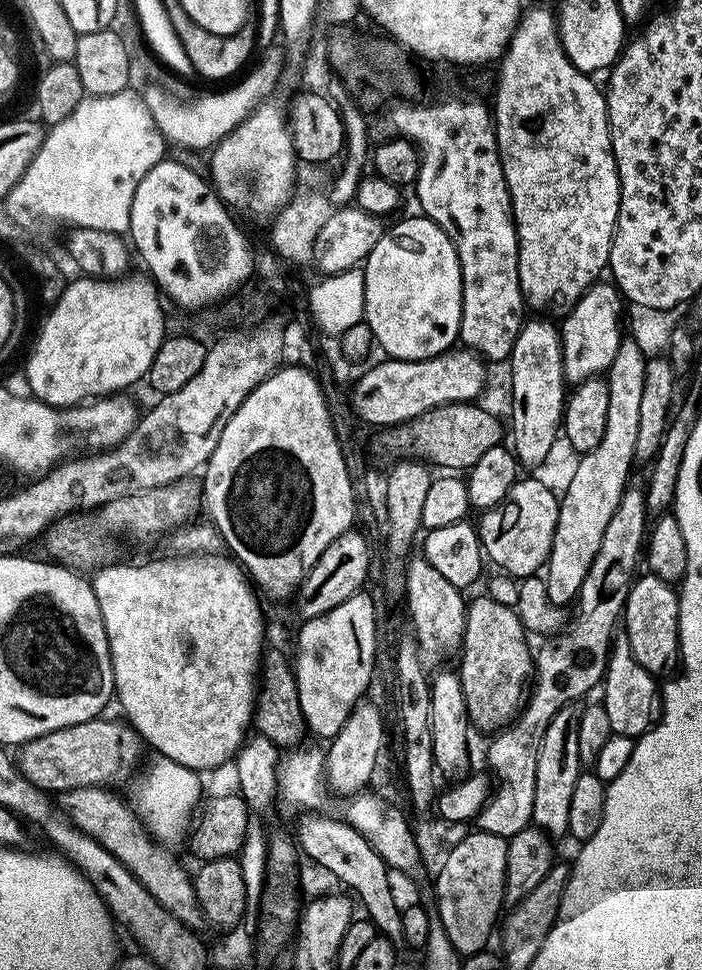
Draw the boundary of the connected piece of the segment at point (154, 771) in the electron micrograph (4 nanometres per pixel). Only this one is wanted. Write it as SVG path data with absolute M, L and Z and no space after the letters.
M156 758L140 784L139 819L157 841L165 840L168 844L176 844L187 834L192 811L199 806L200 796L202 797L202 789L197 773L173 760Z

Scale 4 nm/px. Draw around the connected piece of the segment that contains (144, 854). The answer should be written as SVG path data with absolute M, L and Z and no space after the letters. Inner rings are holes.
M100 786L76 788L68 792L68 804L64 804L64 797L59 793L56 806L63 815L70 817L77 829L107 849L168 912L186 925L195 925L194 922L201 919L202 913L189 873L187 876L185 870L178 864L172 864L168 857L154 854L155 843L145 829L138 826L133 811L131 814L114 795L107 792L107 789Z

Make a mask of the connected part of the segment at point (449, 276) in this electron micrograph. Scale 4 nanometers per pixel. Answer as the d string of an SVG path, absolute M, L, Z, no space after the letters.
M415 214L409 220L400 220L396 225L389 227L384 236L374 246L374 250L368 252L368 259L362 265L364 273L364 320L375 336L375 343L384 347L389 357L393 360L429 360L431 356L438 356L441 352L449 351L457 343L460 335L460 315L462 314L462 282L458 279L460 263L456 257L456 248L452 240L440 229L433 220L423 214Z

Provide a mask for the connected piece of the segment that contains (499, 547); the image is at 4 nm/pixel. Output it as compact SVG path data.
M517 479L498 510L481 515L484 517L478 523L478 531L485 557L513 578L537 575L548 563L559 513L557 493L552 493L540 480Z

